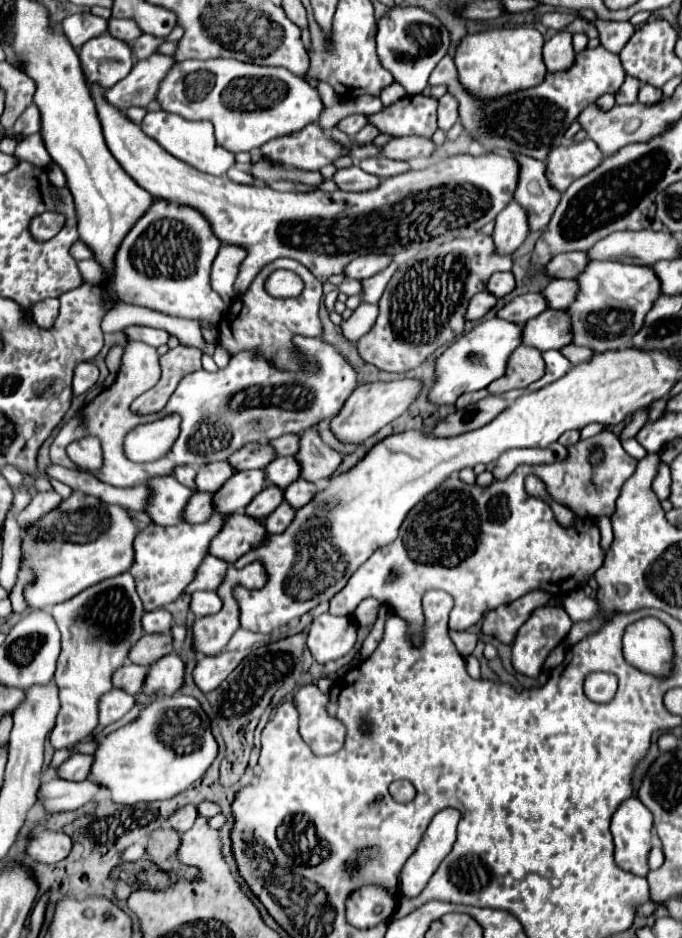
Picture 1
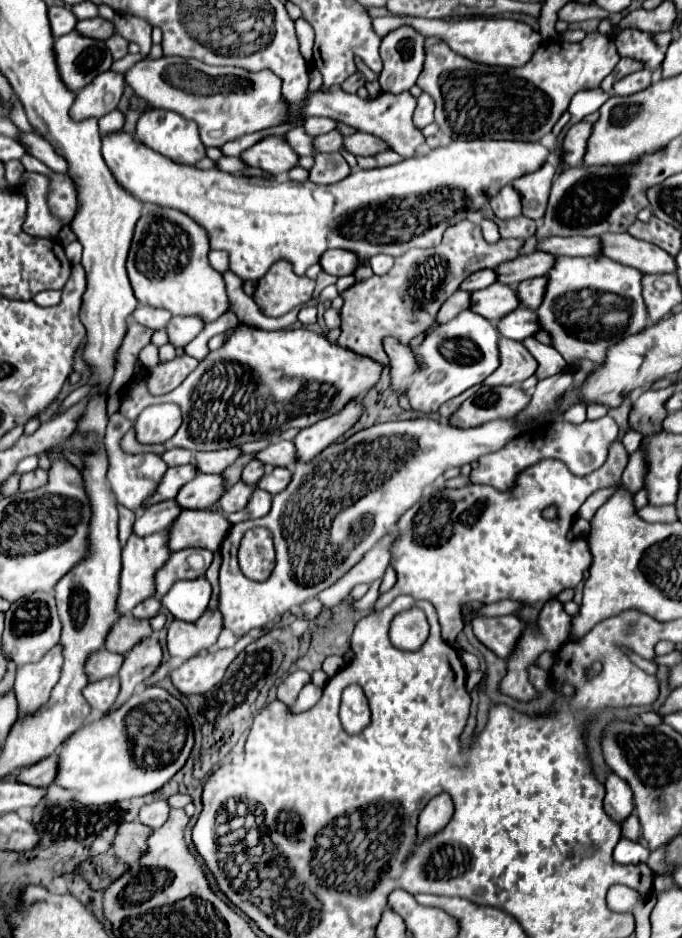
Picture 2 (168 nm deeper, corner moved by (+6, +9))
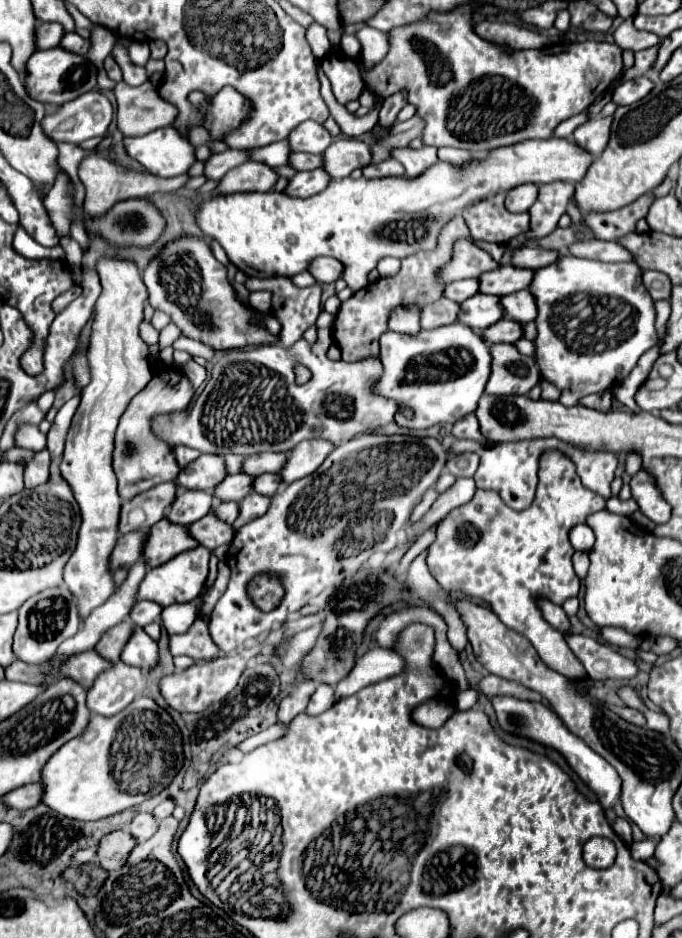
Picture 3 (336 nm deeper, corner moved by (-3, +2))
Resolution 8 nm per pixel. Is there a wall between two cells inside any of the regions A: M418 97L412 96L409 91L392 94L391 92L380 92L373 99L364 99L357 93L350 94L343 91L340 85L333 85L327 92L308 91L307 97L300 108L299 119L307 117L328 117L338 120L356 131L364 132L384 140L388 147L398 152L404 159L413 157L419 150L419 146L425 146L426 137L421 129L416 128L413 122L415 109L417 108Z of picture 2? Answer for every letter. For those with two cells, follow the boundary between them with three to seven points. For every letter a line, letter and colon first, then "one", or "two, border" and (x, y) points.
A: one

